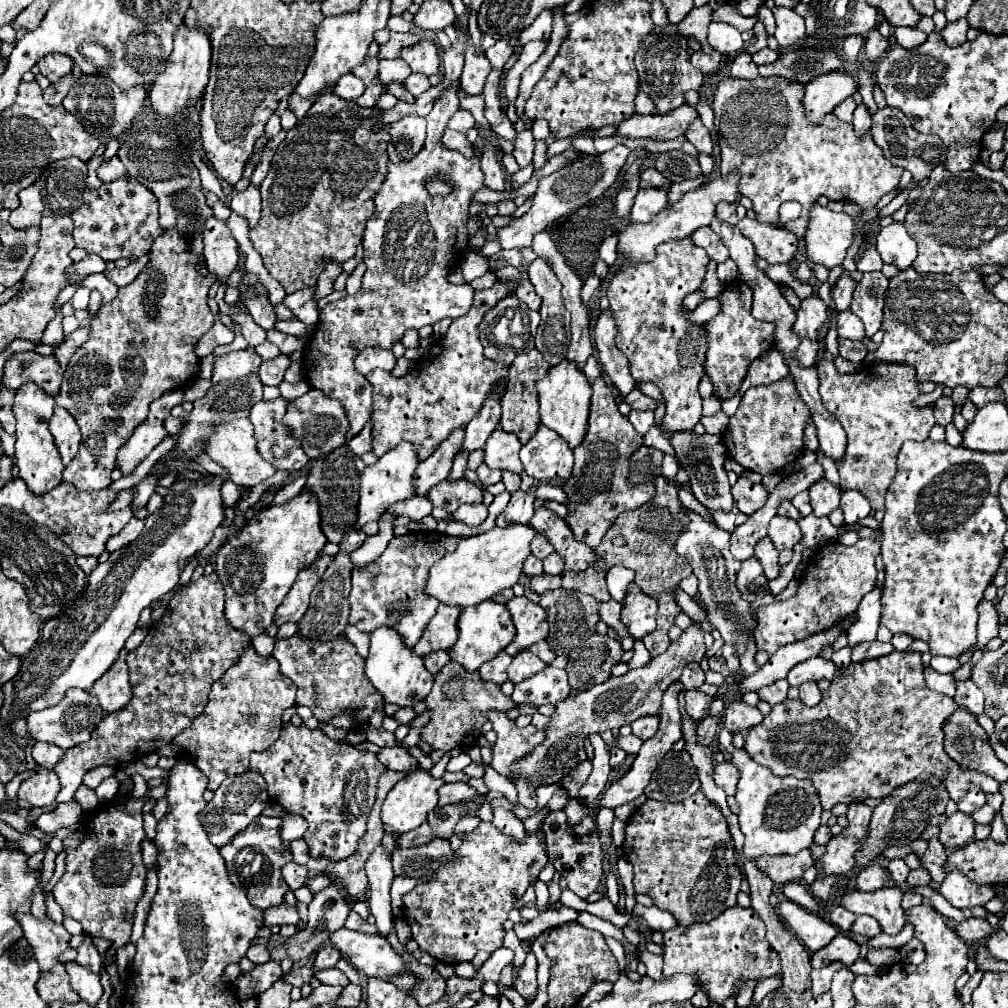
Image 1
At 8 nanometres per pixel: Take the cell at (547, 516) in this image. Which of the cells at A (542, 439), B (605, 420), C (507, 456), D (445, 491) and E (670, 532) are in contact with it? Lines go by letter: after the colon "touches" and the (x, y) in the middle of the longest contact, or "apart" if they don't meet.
A: apart
B: touches (575, 537)
C: apart
D: apart
E: touches (598, 556)

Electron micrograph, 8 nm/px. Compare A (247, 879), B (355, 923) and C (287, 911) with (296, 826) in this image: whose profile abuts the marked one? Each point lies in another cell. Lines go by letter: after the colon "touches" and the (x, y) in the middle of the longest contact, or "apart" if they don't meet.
A: touches (279, 832)
B: apart
C: apart

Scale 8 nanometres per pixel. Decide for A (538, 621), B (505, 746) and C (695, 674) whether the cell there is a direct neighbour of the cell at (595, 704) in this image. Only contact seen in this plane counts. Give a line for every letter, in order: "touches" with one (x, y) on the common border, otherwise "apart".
A: apart
B: touches (537, 746)
C: touches (685, 666)

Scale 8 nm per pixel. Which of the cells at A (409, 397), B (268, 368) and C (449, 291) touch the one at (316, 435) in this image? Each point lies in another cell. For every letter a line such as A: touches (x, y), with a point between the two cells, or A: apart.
A: apart
B: apart
C: touches (340, 407)

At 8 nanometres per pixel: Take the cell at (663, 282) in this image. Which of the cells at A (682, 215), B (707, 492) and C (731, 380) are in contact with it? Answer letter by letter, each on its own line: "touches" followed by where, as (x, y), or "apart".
A: touches (656, 252)
B: touches (683, 430)
C: touches (706, 348)

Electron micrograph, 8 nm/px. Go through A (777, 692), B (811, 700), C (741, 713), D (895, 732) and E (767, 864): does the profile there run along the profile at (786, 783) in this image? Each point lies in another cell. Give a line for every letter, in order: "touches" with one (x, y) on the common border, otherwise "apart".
A: apart
B: apart
C: touches (727, 729)
D: touches (785, 776)
E: touches (782, 855)

